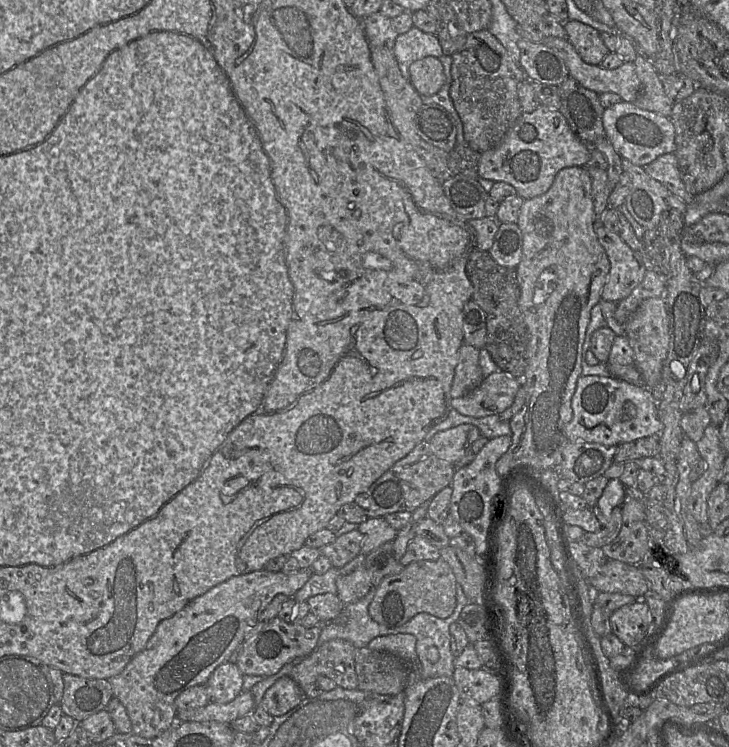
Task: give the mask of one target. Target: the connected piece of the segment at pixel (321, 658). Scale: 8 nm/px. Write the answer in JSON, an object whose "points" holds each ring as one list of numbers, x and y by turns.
{"points":[[333,639,316,649,292,669,290,677,300,687,316,683,320,676,333,680,338,687,358,689,355,670,357,648,346,640]]}

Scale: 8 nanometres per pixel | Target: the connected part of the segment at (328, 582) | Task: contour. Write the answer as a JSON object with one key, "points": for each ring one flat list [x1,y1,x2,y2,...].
{"points":[[357,555,353,560,341,568,331,567,324,574,312,574,303,587,293,596,297,602,307,601,310,597,332,593,337,594,336,580,342,575,353,572,358,566,363,565,366,555]]}

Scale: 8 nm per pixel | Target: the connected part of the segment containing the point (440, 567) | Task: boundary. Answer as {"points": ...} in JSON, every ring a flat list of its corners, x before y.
{"points":[[443,559,415,561,405,566,399,574,381,580,368,612,374,621,389,628,401,626,419,613,446,619,457,605,456,585,455,575]]}

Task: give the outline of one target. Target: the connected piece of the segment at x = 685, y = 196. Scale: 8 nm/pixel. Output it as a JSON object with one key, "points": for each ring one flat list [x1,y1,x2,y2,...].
{"points":[[674,153,659,156,644,167,645,171,656,181,664,185,672,194,687,205,695,200,695,195,687,191,682,180,678,159]]}

